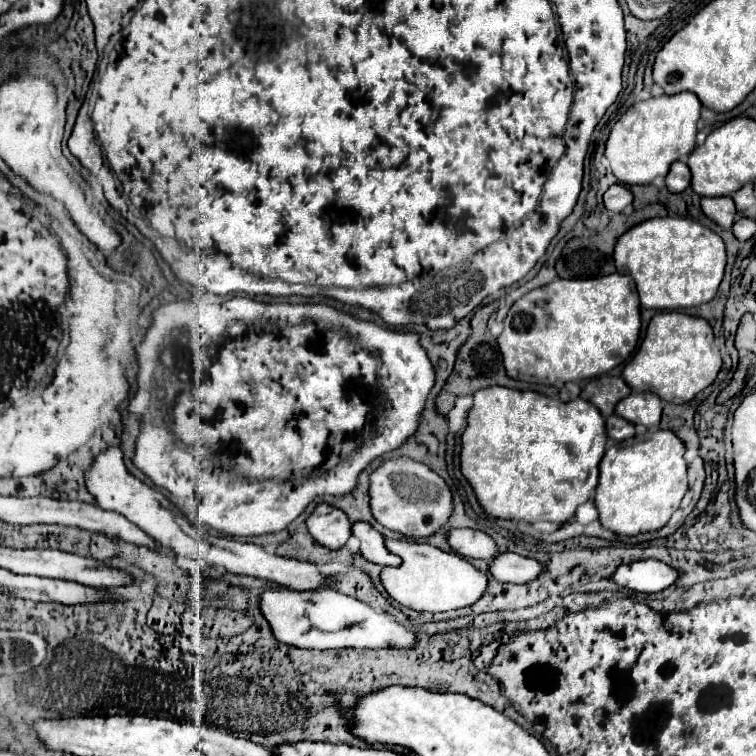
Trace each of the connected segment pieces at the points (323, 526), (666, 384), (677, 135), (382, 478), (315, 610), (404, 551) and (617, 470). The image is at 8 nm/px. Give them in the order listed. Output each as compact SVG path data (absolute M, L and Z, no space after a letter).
M319 504L307 518L307 530L321 546L329 550L341 550L351 536L351 522L341 510Z
M659 312L651 318L637 354L623 370L623 378L633 390L657 394L673 404L685 404L713 384L719 370L721 354L705 318L683 312Z
M693 92L675 96L657 96L633 104L611 128L605 156L613 174L621 184L651 184L657 176L667 176L675 160L687 158L695 150L697 120L701 118L701 102Z
M395 458L371 474L371 512L381 526L393 532L407 538L429 538L443 530L453 516L453 494L429 466L409 458Z
M267 590L259 598L259 608L271 626L275 640L303 650L341 650L341 648L407 648L415 644L415 634L397 624L393 616L375 612L357 598L337 590L291 592Z
M385 538L387 550L401 556L403 564L397 568L383 568L381 582L389 596L417 612L449 612L475 604L487 588L487 576L469 564L465 558L453 552L443 552L429 544L407 542L407 540L389 540Z
M657 430L641 442L621 442L611 446L601 460L599 486L595 492L595 506L599 510L601 524L621 536L637 536L641 532L653 532L663 528L673 512L679 508L687 492L687 464L683 460L683 454L685 444L669 430Z

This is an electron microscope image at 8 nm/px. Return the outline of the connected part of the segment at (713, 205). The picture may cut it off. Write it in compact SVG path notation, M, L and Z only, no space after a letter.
M723 196L723 198L701 198L701 208L721 228L731 230L733 222L735 222L735 202L733 202L731 196Z

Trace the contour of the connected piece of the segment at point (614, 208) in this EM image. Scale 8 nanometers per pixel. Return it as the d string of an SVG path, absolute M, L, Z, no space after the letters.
M615 184L605 192L603 202L605 202L605 208L609 212L623 212L625 206L629 206L633 202L633 194L631 194L629 188L625 188L621 184Z

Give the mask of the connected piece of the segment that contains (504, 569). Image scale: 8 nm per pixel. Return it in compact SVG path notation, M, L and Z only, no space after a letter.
M507 552L507 554L497 554L497 558L491 564L491 574L499 582L527 584L535 580L535 576L543 574L543 564L539 564L535 558L525 558L525 556Z

